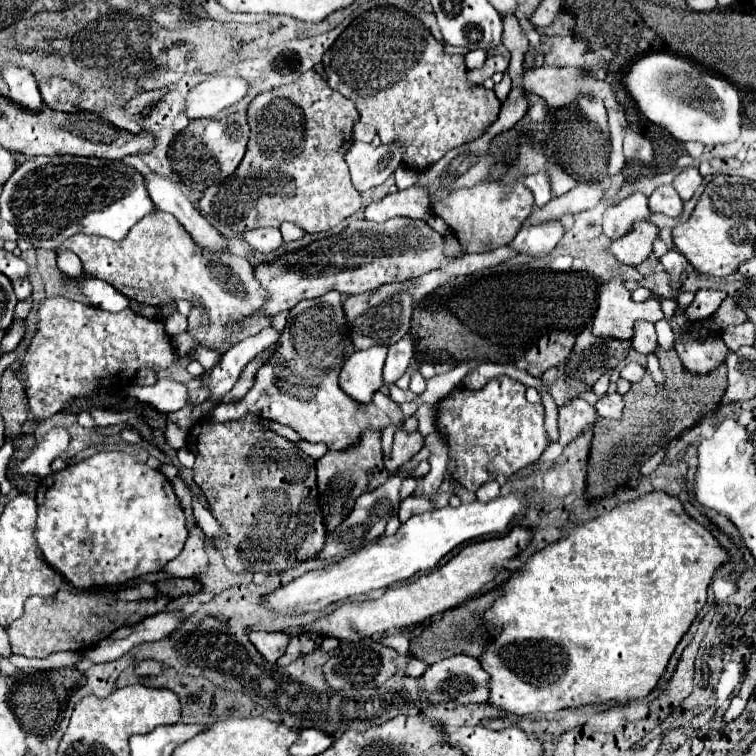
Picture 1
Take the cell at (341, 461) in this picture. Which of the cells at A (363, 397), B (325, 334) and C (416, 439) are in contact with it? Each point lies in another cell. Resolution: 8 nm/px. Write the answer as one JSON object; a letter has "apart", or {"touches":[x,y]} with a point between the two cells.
{"A":"apart","B":{"touches":[357,441]},"C":{"touches":[385,466]}}

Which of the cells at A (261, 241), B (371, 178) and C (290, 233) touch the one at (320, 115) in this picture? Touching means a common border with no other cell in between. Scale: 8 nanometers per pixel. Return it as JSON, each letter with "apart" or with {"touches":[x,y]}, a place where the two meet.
{"A":{"touches":[261,228]},"B":{"touches":[349,169]},"C":{"touches":[295,224]}}

